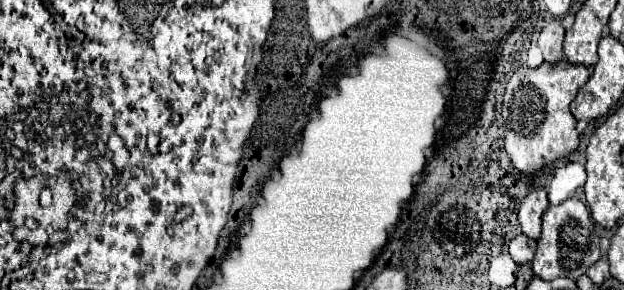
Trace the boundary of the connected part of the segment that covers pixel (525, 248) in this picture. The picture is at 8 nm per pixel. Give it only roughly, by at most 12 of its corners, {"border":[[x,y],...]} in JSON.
{"border":[[519,234],[509,242],[517,264],[529,264],[535,256],[535,240]]}

